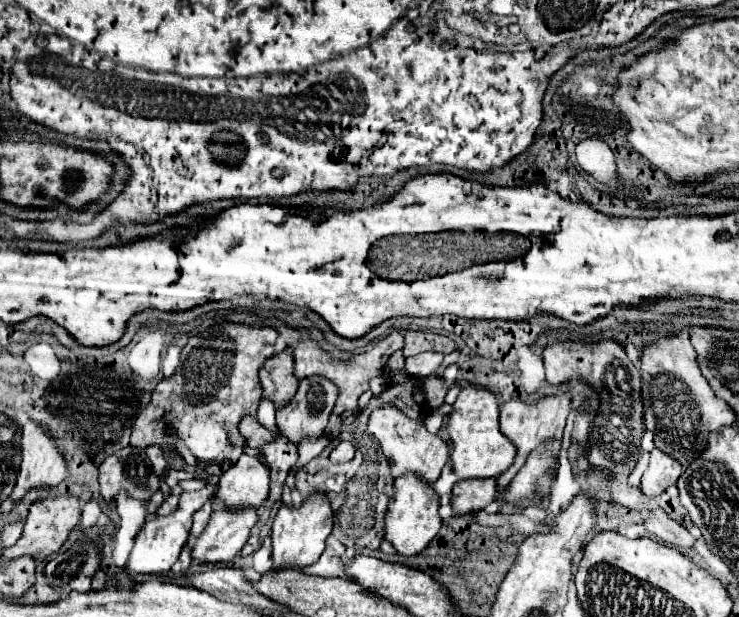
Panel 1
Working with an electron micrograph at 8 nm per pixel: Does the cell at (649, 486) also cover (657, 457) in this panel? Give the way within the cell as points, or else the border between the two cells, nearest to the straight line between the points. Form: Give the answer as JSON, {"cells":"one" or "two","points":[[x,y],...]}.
{"cells":"one","points":[[655,472]]}

